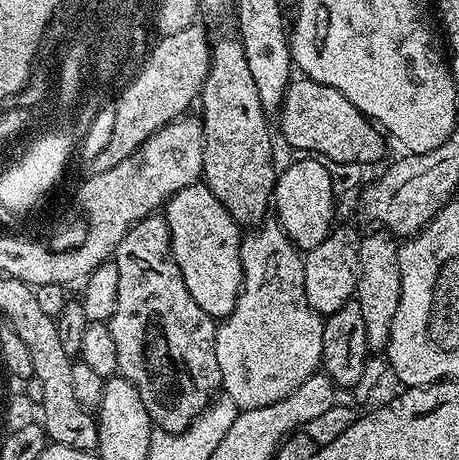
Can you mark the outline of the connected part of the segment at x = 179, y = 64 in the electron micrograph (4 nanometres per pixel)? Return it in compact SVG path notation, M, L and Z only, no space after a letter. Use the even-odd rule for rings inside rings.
M200 24L189 25L183 31L177 31L175 35L160 39L148 50L147 60L141 66L140 72L135 78L120 90L121 98L117 101L117 106L113 109L113 130L109 133L109 138L105 141L105 146L97 153L93 165L97 173L107 172L109 168L123 163L129 157L140 150L149 137L165 129L173 121L184 118L189 108L194 108L195 102L201 96L201 88L207 79L209 70L209 59L211 56L211 40L200 29Z

